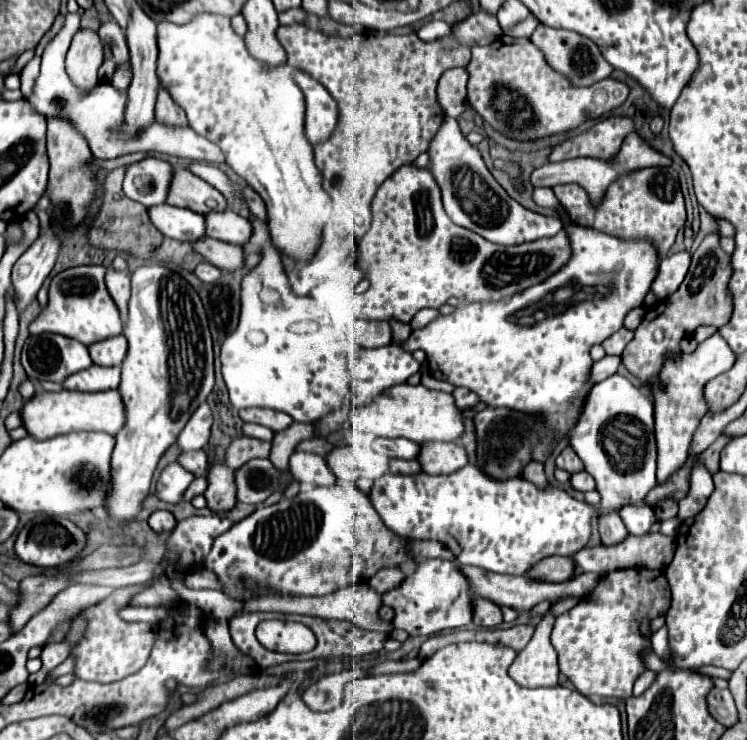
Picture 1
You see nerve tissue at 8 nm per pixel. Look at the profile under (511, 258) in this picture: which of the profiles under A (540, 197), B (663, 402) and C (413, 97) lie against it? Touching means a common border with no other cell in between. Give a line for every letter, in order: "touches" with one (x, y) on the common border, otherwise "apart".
A: apart
B: apart
C: touches (389, 177)

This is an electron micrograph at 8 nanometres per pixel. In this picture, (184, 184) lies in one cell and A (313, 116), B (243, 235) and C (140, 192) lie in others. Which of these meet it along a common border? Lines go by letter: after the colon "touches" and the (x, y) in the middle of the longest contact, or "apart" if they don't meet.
A: apart
B: touches (216, 211)
C: touches (170, 183)

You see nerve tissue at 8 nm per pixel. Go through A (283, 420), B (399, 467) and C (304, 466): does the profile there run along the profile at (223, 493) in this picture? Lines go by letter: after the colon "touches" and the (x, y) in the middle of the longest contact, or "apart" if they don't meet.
A: apart
B: apart
C: apart

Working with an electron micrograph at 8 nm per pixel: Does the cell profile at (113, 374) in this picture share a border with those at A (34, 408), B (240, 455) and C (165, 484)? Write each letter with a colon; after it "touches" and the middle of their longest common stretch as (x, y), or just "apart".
A: touches (89, 391)
B: apart
C: apart

